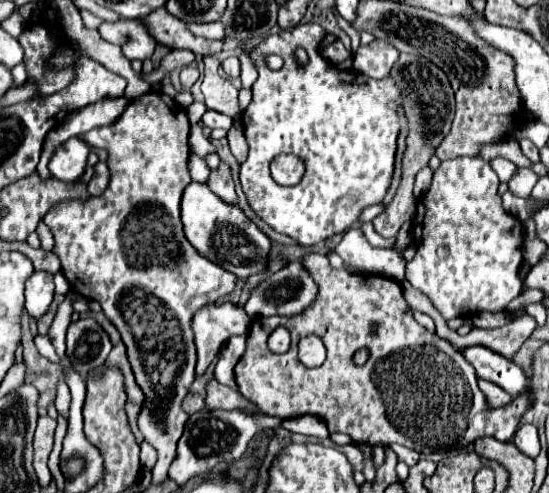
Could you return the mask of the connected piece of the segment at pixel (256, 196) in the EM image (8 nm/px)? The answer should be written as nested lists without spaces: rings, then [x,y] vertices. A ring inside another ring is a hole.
[[[307,23],[307,25],[297,25],[293,29],[277,31],[265,37],[255,49],[251,49],[249,57],[257,67],[259,77],[251,87],[253,99],[247,107],[247,119],[245,113],[241,117],[245,137],[249,143],[249,157],[241,165],[241,185],[247,195],[247,201],[251,209],[277,233],[289,235],[305,247],[321,239],[327,239],[335,233],[343,233],[345,229],[357,223],[357,217],[365,207],[383,201],[387,187],[391,183],[393,159],[397,149],[395,141],[399,133],[397,109],[391,107],[391,101],[395,101],[397,107],[401,105],[401,101],[393,81],[389,77],[379,81],[371,77],[363,77],[355,69],[349,71],[335,69],[335,65],[331,65],[319,55],[319,45],[323,39],[325,39],[323,27],[317,23]],[[295,47],[303,47],[309,53],[307,67],[299,67],[295,63],[293,59]],[[269,55],[283,57],[283,67],[279,71],[267,67],[265,57]],[[279,153],[293,153],[305,163],[305,177],[295,187],[283,187],[275,183],[273,177],[269,175],[269,163]]]

